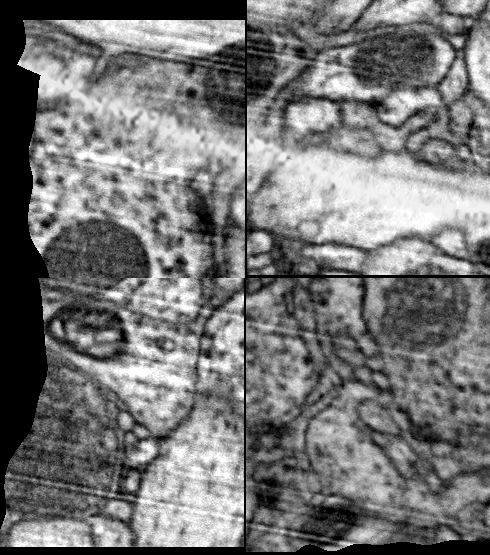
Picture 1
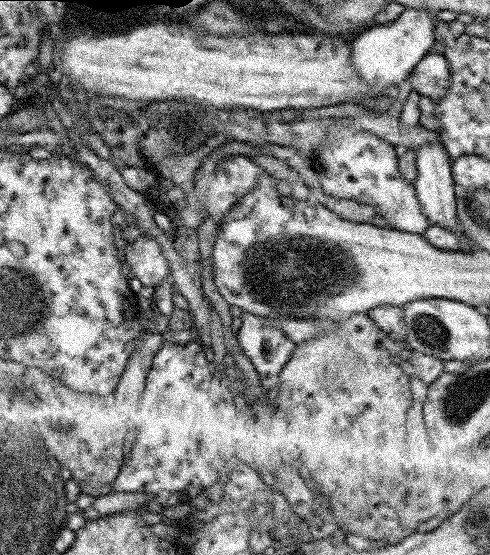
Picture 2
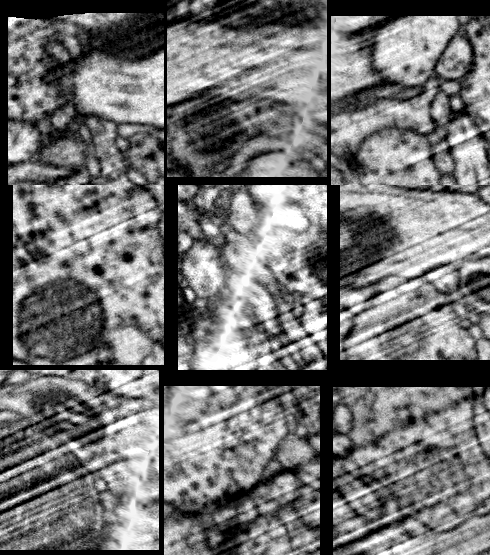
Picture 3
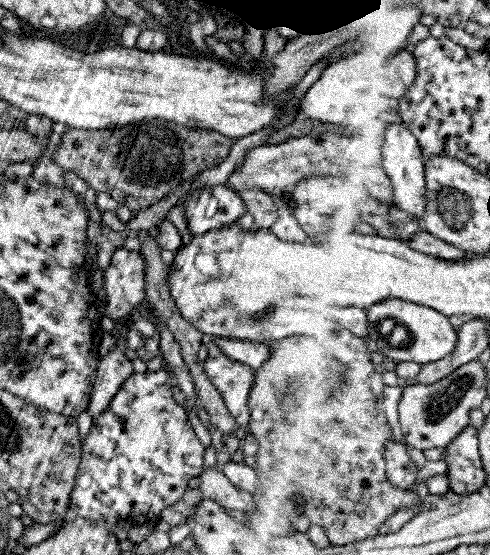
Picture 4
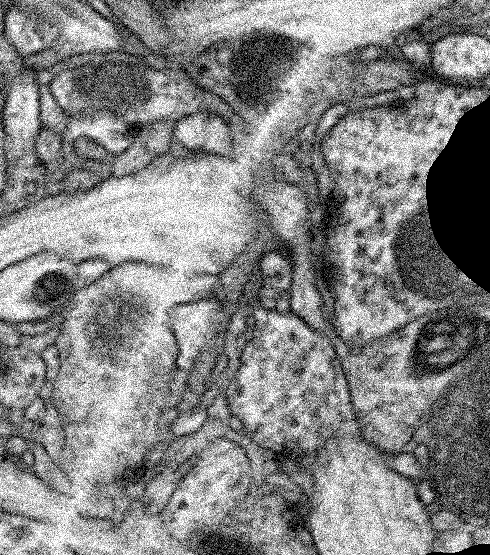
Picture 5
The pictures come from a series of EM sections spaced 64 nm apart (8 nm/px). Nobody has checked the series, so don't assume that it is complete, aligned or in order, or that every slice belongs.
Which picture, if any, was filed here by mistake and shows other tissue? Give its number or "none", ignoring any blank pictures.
none

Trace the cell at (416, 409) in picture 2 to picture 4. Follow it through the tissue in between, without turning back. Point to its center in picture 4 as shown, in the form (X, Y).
(401, 473)

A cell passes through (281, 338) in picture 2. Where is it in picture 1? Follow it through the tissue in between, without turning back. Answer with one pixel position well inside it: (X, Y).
(336, 296)

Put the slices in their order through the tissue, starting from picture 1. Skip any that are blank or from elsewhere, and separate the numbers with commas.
1, 5, 4, 3, 2

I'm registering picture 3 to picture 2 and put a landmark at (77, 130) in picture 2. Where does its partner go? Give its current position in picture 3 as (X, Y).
(109, 159)

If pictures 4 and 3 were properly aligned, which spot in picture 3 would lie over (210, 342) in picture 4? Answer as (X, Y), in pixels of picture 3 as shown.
(304, 299)

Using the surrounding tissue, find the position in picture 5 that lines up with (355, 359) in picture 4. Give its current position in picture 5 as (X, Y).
(84, 315)

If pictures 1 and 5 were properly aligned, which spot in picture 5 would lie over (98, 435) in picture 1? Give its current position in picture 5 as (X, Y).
(453, 443)

